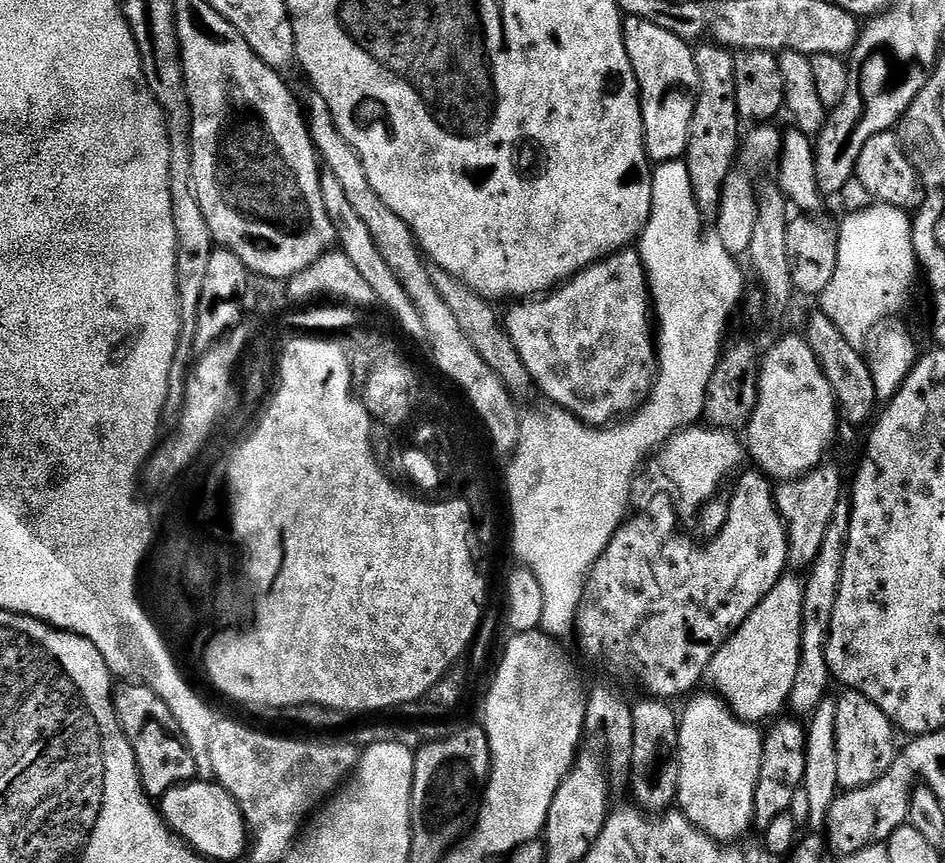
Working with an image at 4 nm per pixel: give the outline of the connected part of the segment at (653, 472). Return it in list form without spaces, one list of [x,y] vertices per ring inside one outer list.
[[[711,426],[683,428],[671,436],[647,461],[648,480],[665,492],[681,517],[695,517],[708,501],[713,500],[728,479],[731,481],[745,467],[746,444],[735,431]]]

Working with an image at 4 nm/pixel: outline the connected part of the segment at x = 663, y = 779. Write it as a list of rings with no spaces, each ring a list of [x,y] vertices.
[[[643,698],[632,704],[634,714],[634,758],[630,773],[630,792],[636,795],[635,803],[652,814],[663,814],[676,804],[680,777],[680,751],[678,734],[680,716],[669,701]]]

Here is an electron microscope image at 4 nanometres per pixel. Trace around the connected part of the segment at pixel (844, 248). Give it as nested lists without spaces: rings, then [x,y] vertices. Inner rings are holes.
[[[876,202],[876,203],[873,203],[871,206],[873,208],[864,208],[861,210],[861,212],[850,213],[849,216],[846,217],[845,220],[841,222],[840,228],[838,227],[838,239],[836,241],[836,245],[838,246],[838,266],[834,270],[834,278],[830,278],[830,286],[826,286],[826,290],[820,293],[818,297],[818,303],[820,303],[818,304],[819,311],[824,312],[826,314],[826,318],[830,318],[830,322],[834,322],[834,326],[838,326],[838,330],[842,330],[842,338],[846,338],[846,342],[850,342],[850,346],[854,346],[855,348],[858,348],[858,349],[863,349],[865,347],[864,343],[866,343],[868,339],[869,339],[868,340],[868,343],[869,343],[869,341],[873,339],[874,333],[877,331],[877,329],[879,329],[881,325],[883,325],[885,322],[888,322],[888,321],[883,322],[883,320],[888,320],[891,318],[891,316],[898,315],[899,312],[902,311],[903,308],[907,306],[908,299],[910,299],[912,296],[912,282],[916,278],[916,268],[918,272],[918,253],[916,250],[916,241],[912,235],[912,225],[914,223],[913,217],[909,215],[909,213],[901,210],[901,208],[895,208],[894,206],[890,206],[889,204],[882,204],[882,203]]]

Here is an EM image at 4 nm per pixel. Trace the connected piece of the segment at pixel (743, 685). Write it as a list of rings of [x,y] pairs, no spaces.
[[[785,574],[718,654],[714,654],[707,679],[716,687],[715,695],[738,719],[759,725],[760,720],[771,721],[783,713],[780,711],[786,708],[790,690],[794,690],[794,677],[798,675],[803,621],[804,580]]]

